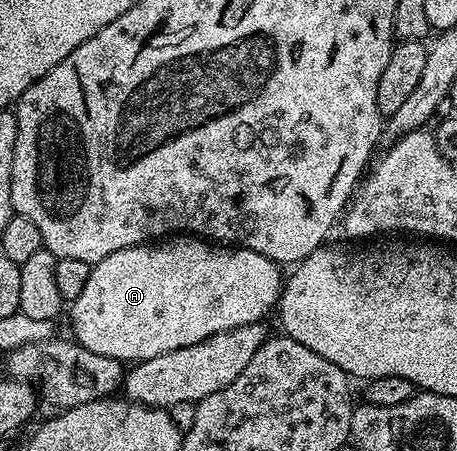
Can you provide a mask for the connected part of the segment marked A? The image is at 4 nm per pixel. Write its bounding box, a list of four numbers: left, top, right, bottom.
[70,234,285,362]

